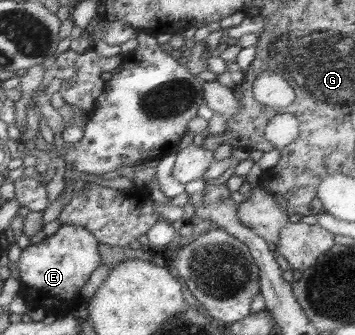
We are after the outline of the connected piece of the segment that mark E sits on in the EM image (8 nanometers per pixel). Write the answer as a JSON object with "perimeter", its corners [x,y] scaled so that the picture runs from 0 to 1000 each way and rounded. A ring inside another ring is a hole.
{"perimeter":[[[172,672],[149,701],[124,704],[113,722],[90,722],[62,746],[51,779],[56,881],[79,916],[118,919],[132,937],[177,937],[287,782],[279,716],[245,678]]]}

